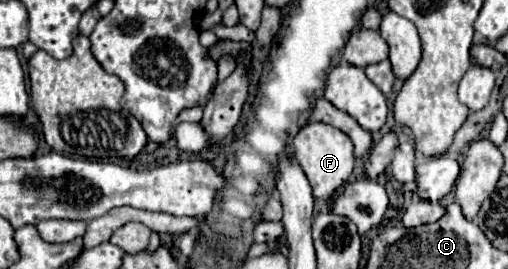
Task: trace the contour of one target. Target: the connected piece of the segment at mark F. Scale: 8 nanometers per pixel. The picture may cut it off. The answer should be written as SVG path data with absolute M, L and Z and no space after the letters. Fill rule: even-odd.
M310 121L306 127L300 129L292 145L294 145L294 157L300 163L302 171L306 173L316 199L330 201L332 195L352 177L352 171L354 171L352 141L348 141L348 137L340 133L340 129L326 123Z

